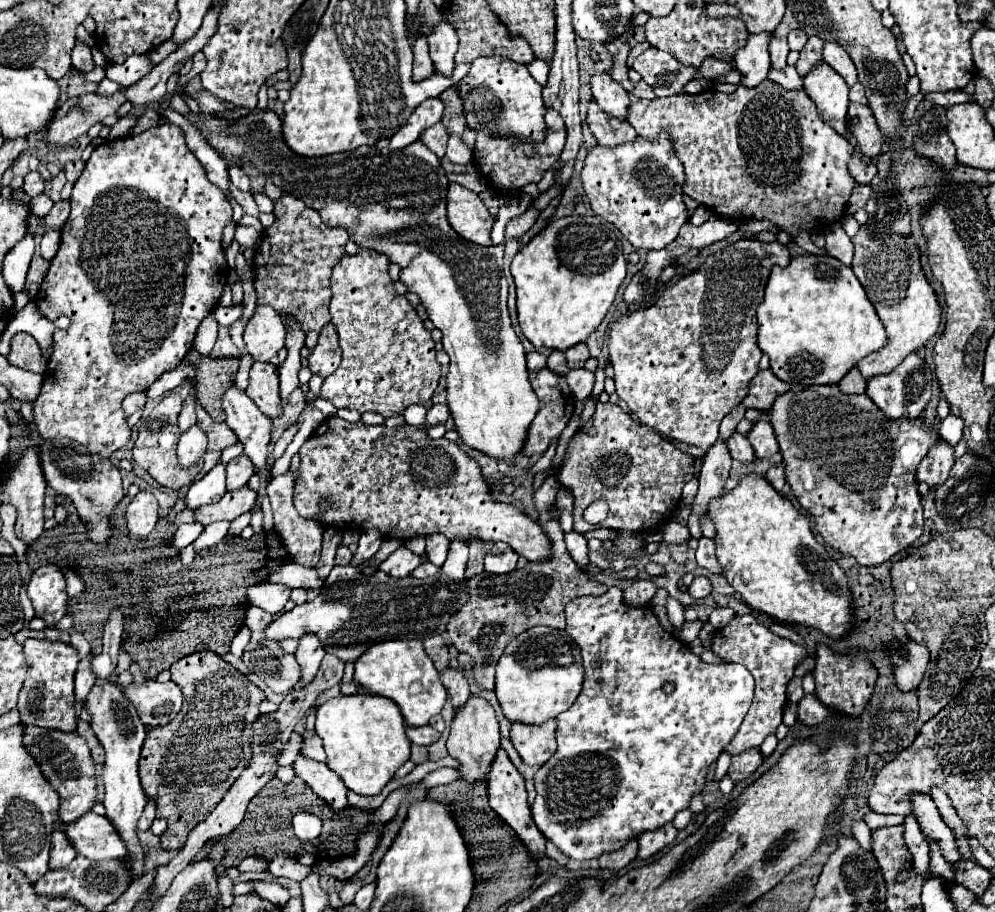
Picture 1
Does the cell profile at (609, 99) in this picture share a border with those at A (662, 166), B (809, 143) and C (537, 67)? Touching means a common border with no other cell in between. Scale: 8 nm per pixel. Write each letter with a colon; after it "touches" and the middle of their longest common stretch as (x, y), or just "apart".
A: apart
B: touches (628, 110)
C: apart

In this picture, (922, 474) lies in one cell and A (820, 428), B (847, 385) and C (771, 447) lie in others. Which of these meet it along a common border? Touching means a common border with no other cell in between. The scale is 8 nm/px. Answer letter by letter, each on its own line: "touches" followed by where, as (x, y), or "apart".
A: touches (921, 460)
B: apart
C: apart

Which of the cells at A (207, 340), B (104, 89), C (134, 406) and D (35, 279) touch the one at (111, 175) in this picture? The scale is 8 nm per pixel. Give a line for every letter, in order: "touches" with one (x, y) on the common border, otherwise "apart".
A: touches (197, 328)
B: apart
C: touches (125, 397)
D: touches (42, 280)

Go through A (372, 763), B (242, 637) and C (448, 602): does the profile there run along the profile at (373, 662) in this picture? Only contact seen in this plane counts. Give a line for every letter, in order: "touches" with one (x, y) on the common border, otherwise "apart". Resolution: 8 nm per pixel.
A: touches (393, 701)
B: apart
C: touches (385, 642)

